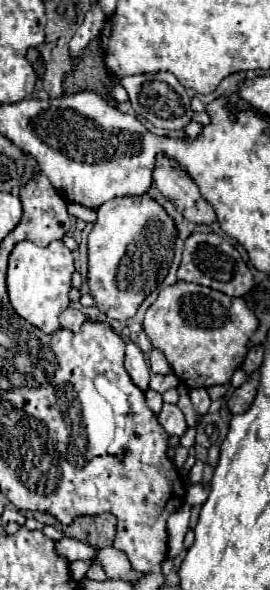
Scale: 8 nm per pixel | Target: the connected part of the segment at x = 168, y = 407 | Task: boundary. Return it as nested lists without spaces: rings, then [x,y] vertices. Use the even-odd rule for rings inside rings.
[[[163,404],[163,410],[159,414],[159,424],[167,430],[167,434],[183,436],[183,432],[187,430],[185,416],[175,404]]]

